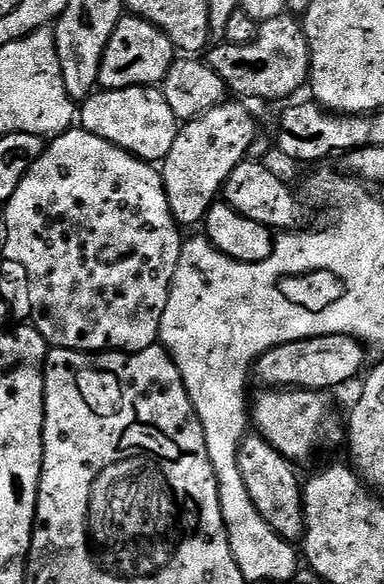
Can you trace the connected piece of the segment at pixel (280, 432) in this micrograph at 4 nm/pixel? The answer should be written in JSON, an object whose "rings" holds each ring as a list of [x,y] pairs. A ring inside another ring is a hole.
{"rings":[[[262,389],[252,399],[252,423],[257,434],[263,435],[283,455],[285,459],[301,465],[305,459],[314,455],[317,447],[330,443],[344,427],[338,424],[338,415],[330,404],[330,395],[324,391],[305,391],[303,389]]]}

